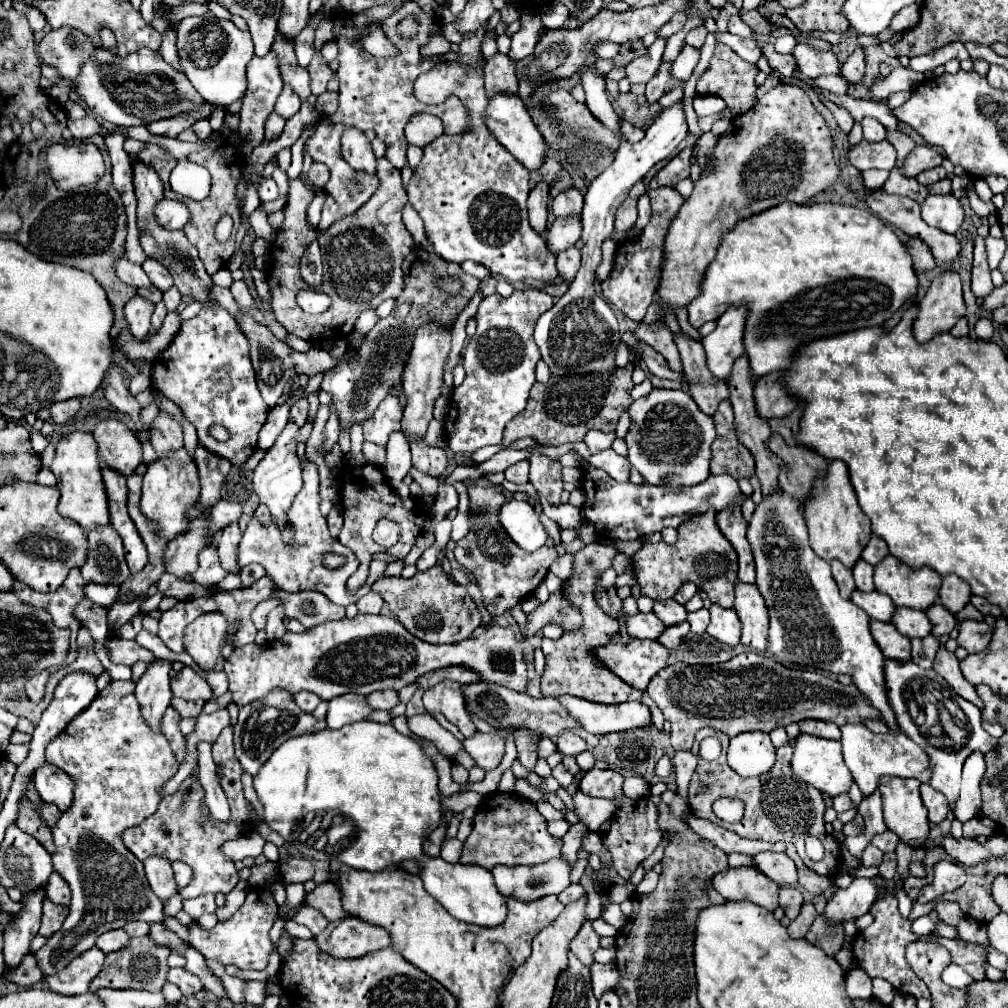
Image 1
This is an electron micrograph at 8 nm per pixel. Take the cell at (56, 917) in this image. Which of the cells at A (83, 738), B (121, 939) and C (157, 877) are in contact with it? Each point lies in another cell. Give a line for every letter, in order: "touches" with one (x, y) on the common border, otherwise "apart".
A: touches (61, 924)
B: apart
C: apart

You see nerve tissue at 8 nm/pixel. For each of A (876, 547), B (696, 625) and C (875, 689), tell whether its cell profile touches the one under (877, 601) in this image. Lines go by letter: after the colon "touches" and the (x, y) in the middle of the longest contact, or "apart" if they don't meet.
A: apart
B: apart
C: touches (860, 607)

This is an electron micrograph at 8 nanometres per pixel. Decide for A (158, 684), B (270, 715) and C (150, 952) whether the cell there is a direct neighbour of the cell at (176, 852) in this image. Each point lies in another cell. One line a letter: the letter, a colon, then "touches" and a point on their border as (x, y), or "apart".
A: apart
B: touches (234, 751)
C: apart

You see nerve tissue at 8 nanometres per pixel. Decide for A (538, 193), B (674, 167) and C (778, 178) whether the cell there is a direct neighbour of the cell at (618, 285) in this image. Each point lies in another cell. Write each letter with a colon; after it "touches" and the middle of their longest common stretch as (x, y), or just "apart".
A: apart
B: touches (661, 185)
C: touches (663, 248)

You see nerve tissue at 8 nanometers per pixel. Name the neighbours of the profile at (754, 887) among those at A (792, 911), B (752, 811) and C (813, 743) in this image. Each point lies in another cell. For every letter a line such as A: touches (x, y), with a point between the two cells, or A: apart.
A: touches (778, 896)
B: apart
C: apart

